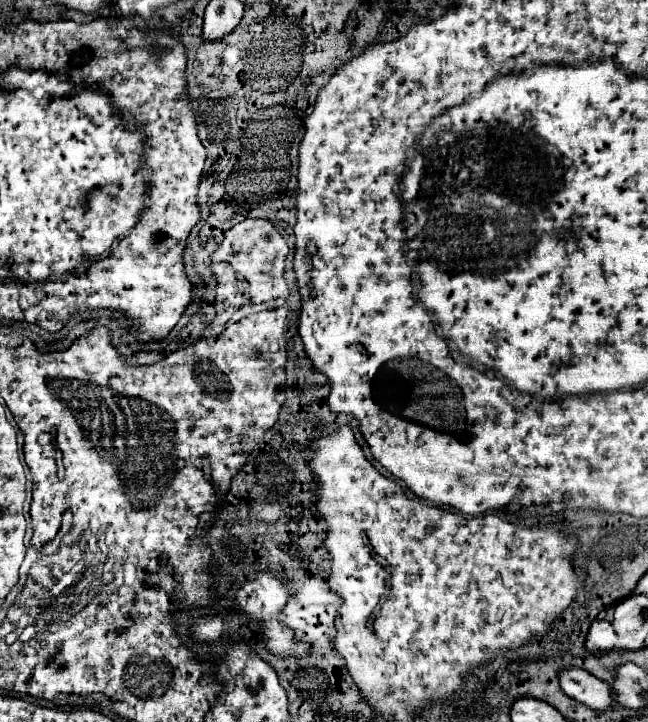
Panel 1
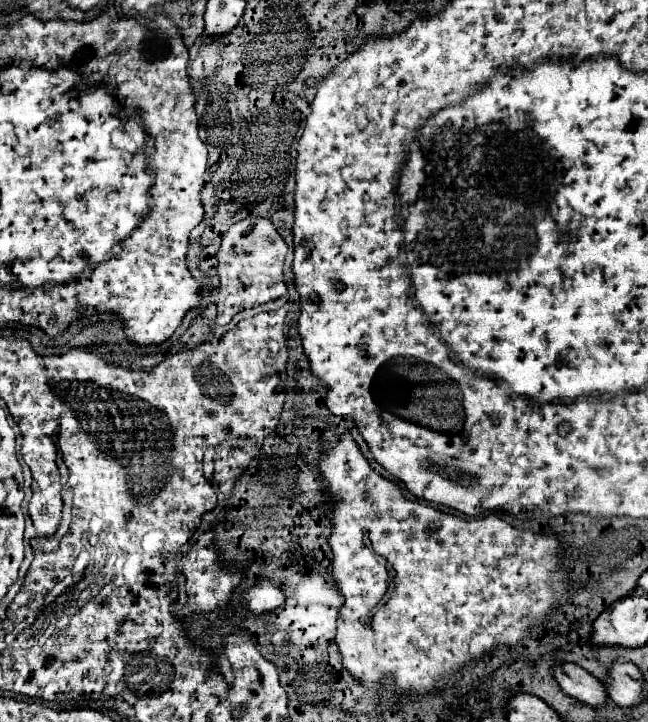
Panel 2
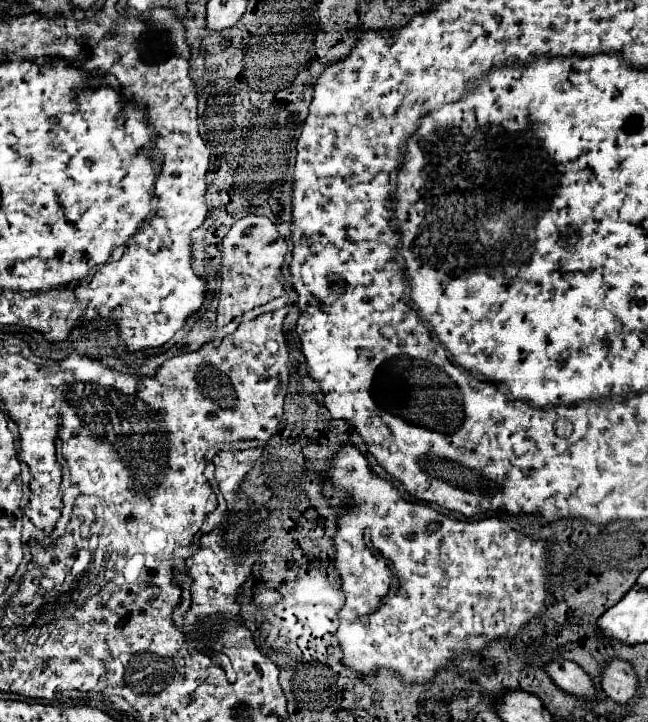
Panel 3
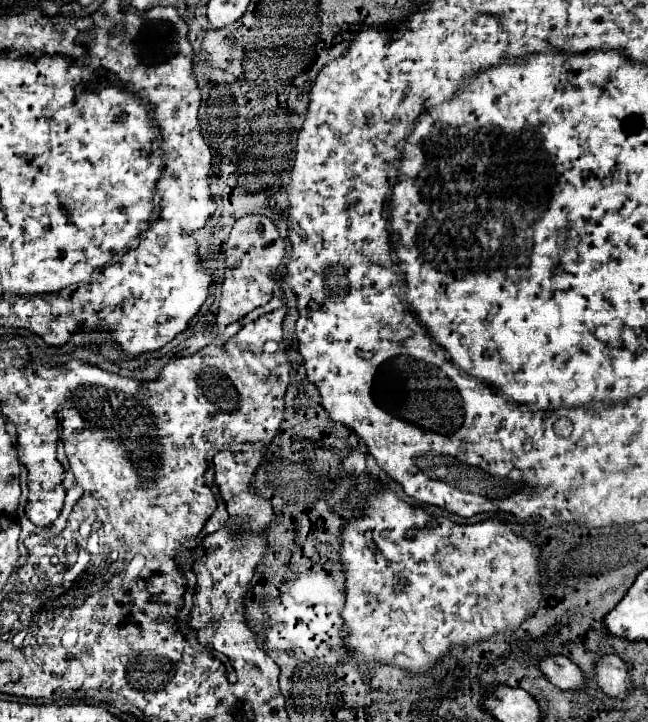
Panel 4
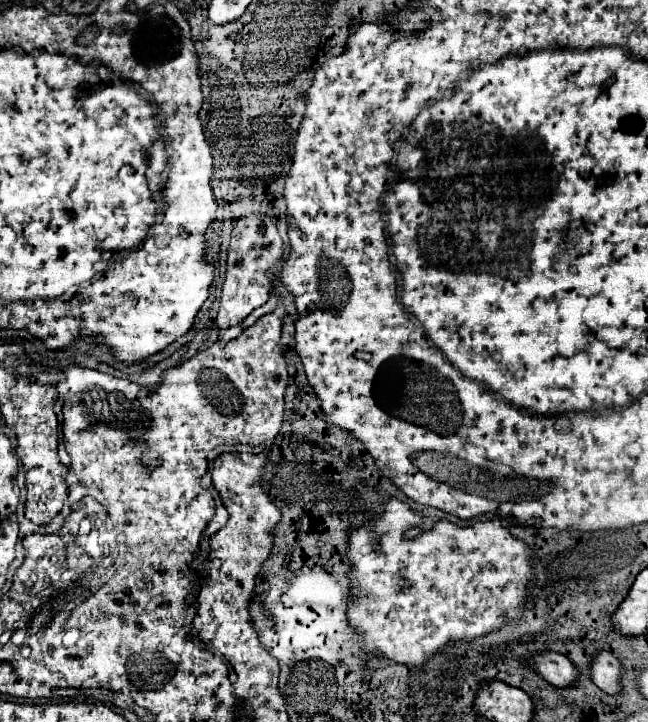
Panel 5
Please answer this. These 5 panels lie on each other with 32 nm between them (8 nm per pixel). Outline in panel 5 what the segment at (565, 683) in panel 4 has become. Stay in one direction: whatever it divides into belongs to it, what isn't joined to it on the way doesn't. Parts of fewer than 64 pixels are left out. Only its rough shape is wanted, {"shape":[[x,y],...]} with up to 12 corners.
{"shape":[[536,654],[530,664],[558,688],[578,682],[564,654]]}

